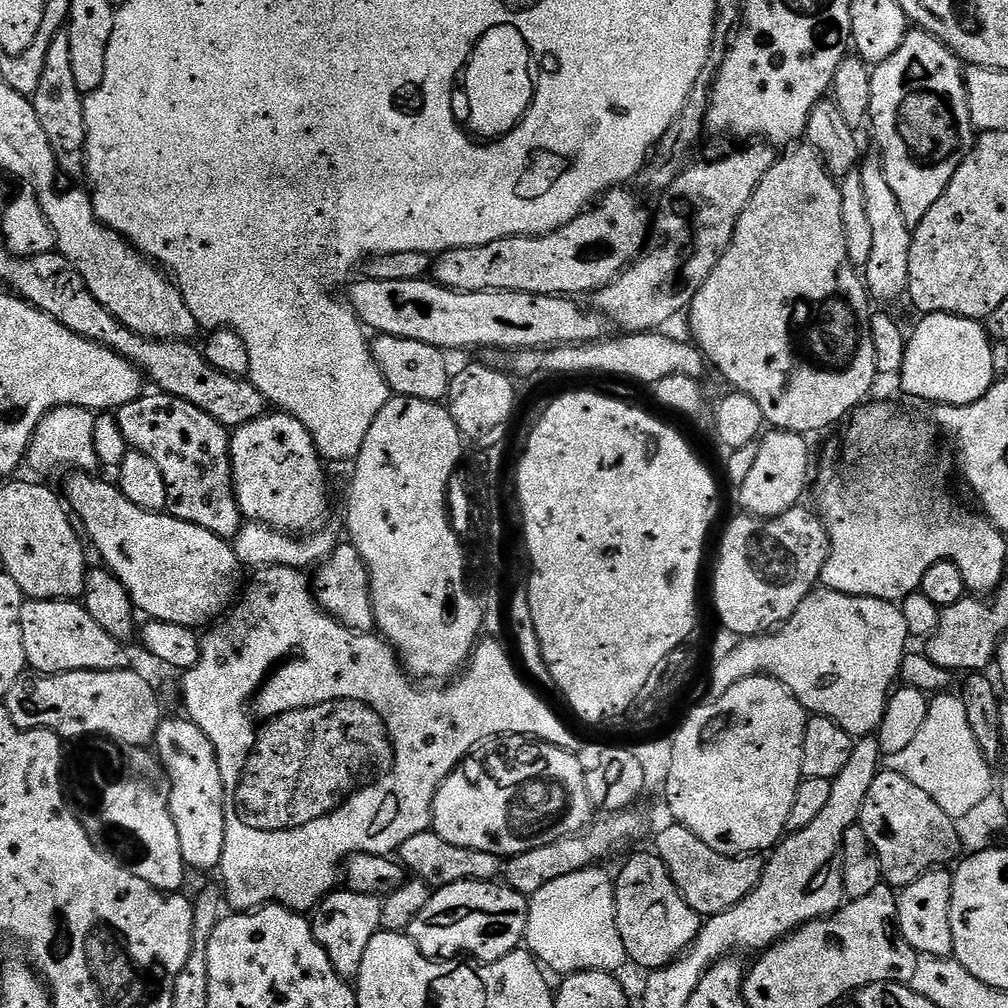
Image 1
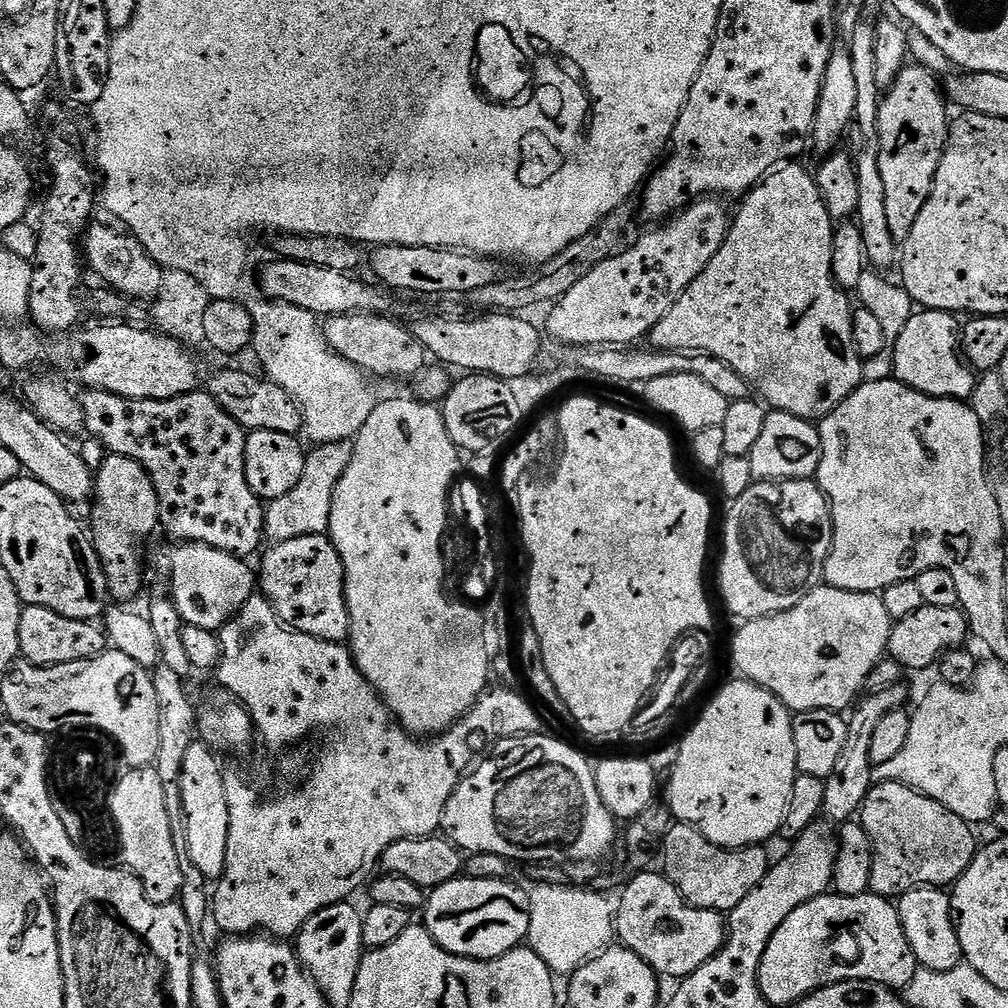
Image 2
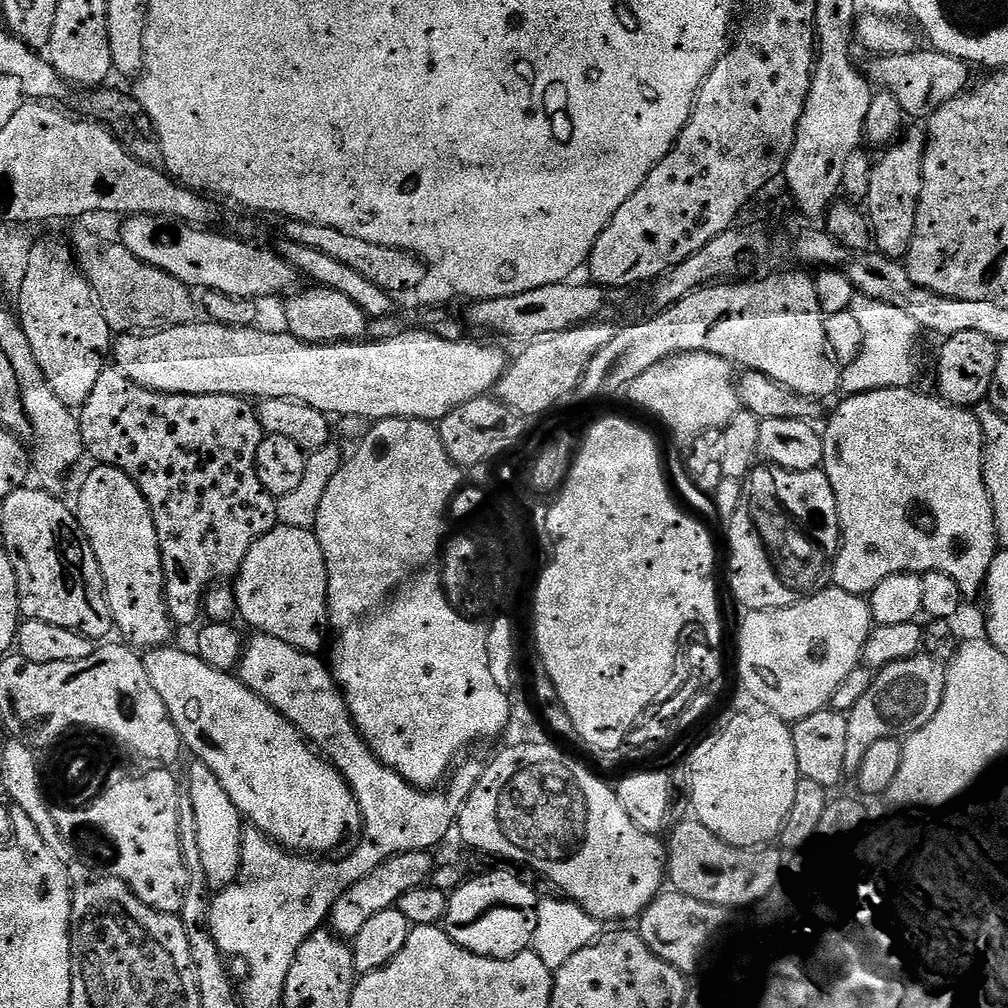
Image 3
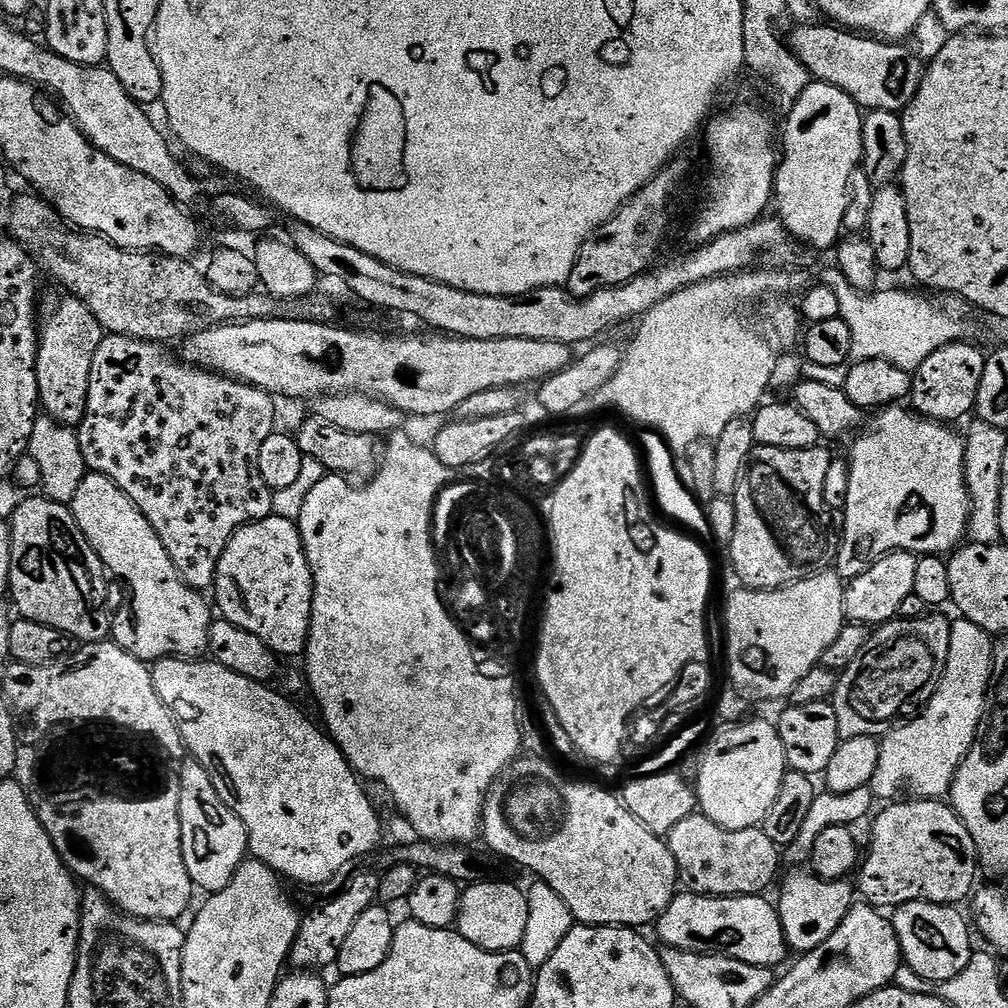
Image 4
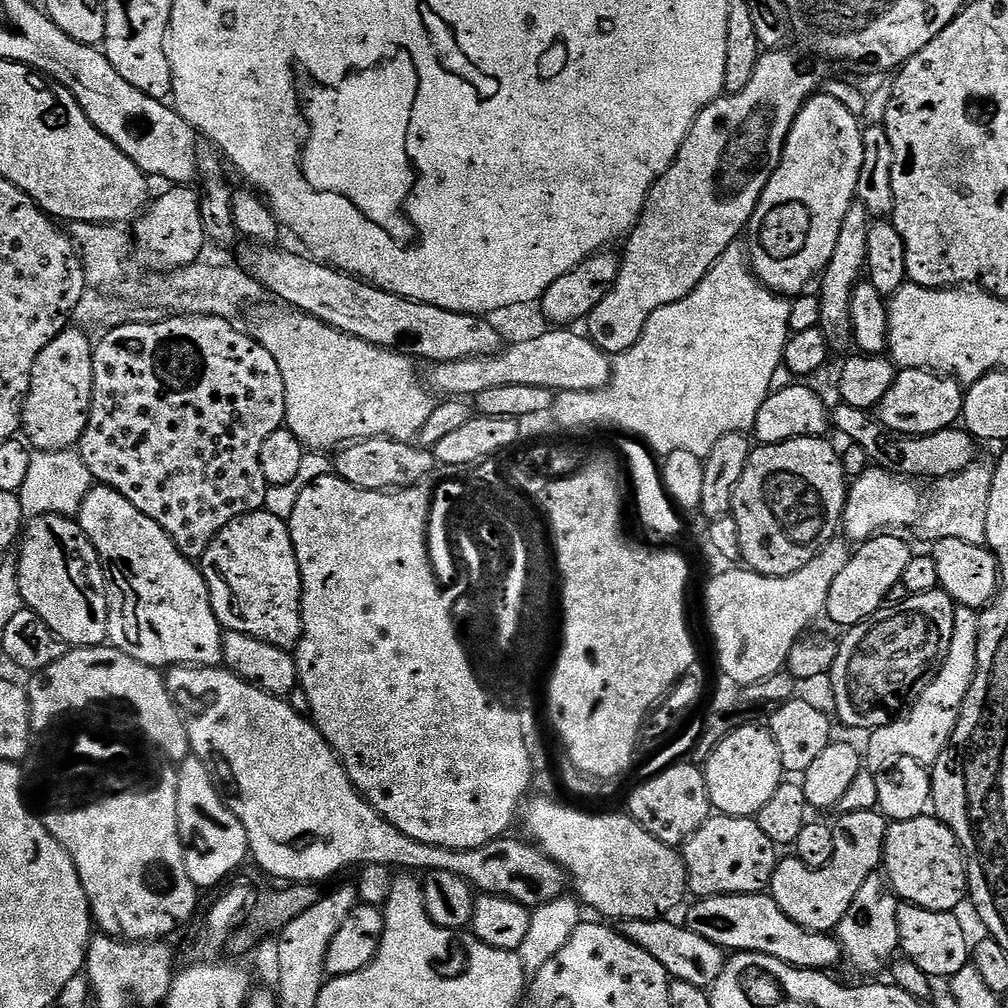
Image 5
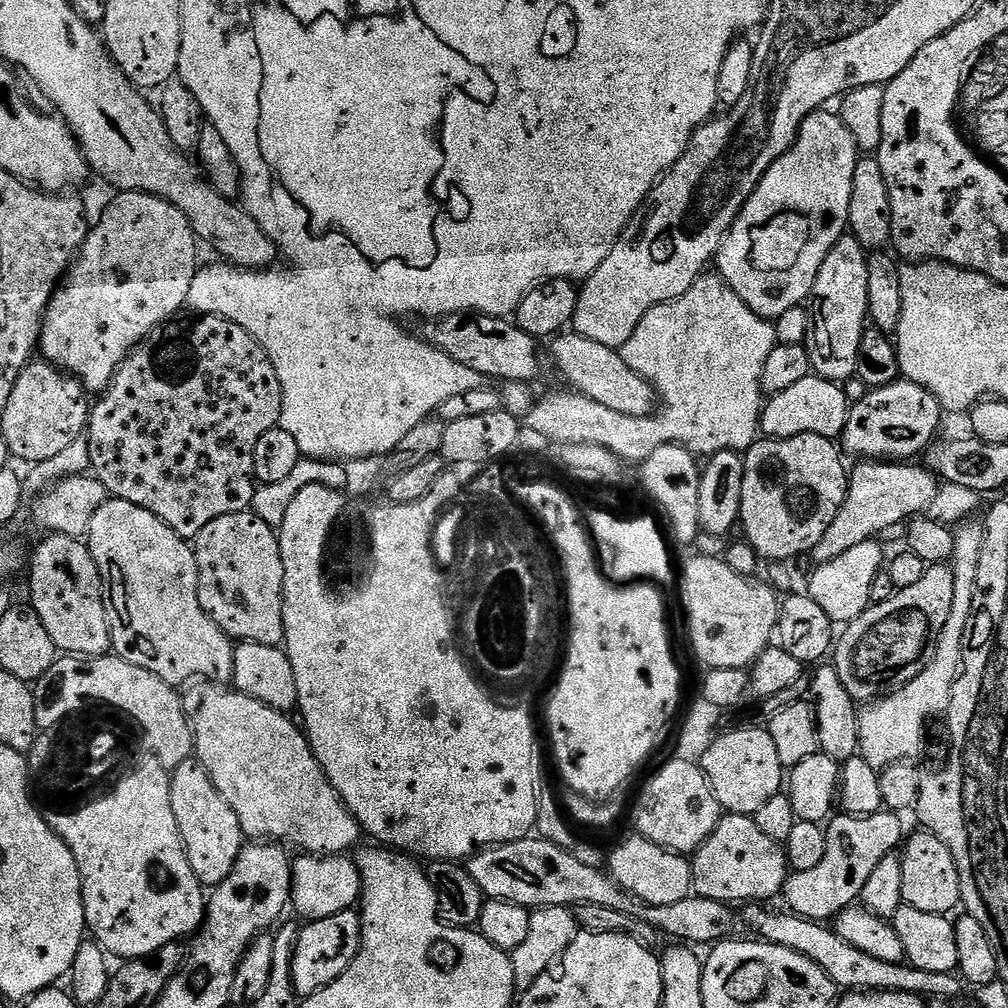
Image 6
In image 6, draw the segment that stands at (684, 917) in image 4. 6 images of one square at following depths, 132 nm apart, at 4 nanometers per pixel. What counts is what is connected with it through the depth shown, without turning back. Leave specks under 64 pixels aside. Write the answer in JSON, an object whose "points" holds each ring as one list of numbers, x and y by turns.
{"points":[[758,904,749,905,744,912,744,920,755,931,753,932,765,943,786,946,804,957,810,958,816,965,826,971,827,976,835,982,839,989,845,991,878,991,914,993,926,998,954,998,964,987,963,981,953,973,922,971,907,963,890,963,879,961,870,954,865,954,857,947,851,947,835,929,821,923,806,920,793,913,778,914,770,912]]}

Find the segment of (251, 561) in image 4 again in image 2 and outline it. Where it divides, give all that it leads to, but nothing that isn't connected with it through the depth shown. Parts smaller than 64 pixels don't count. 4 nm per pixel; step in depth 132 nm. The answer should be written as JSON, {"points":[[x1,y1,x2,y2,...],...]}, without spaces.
{"points":[[327,535,303,536,290,538,281,544,273,543,268,553,263,553,264,561,258,567,258,588,268,597,274,606,277,616,285,624,302,634,310,634,314,638,322,638,326,642,344,644,350,634,350,614,344,593,344,566,338,550]]}

